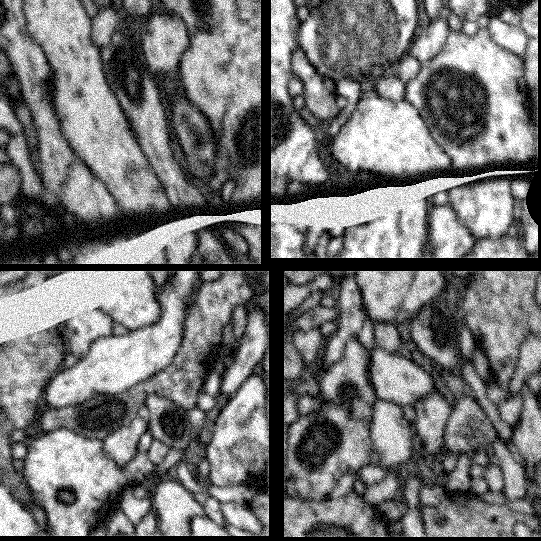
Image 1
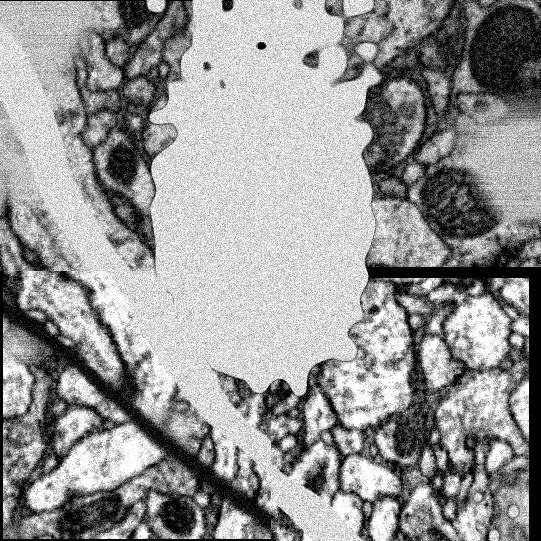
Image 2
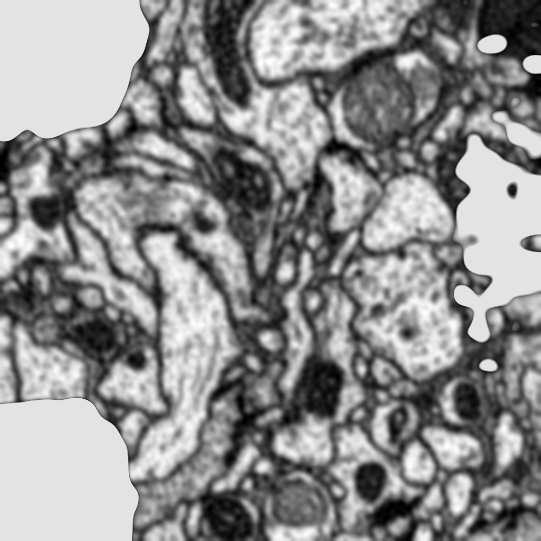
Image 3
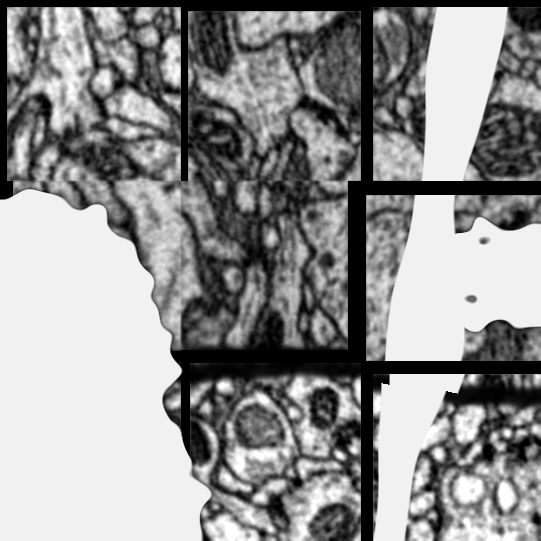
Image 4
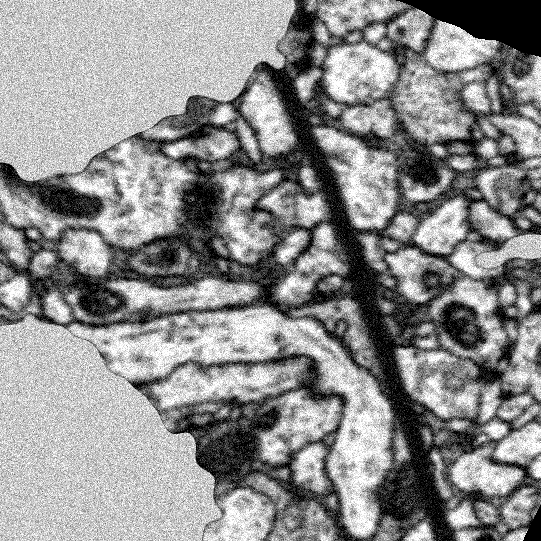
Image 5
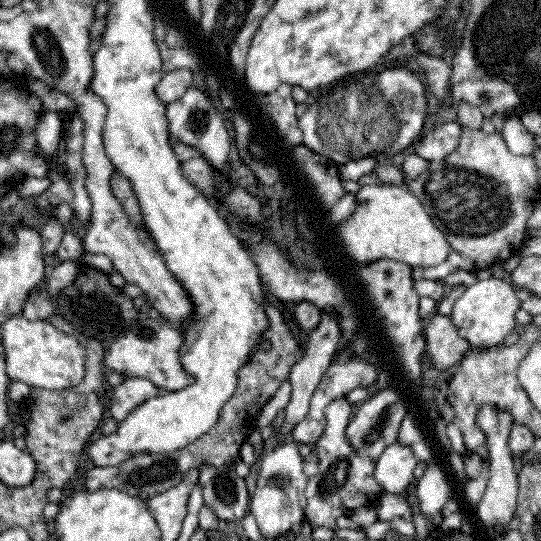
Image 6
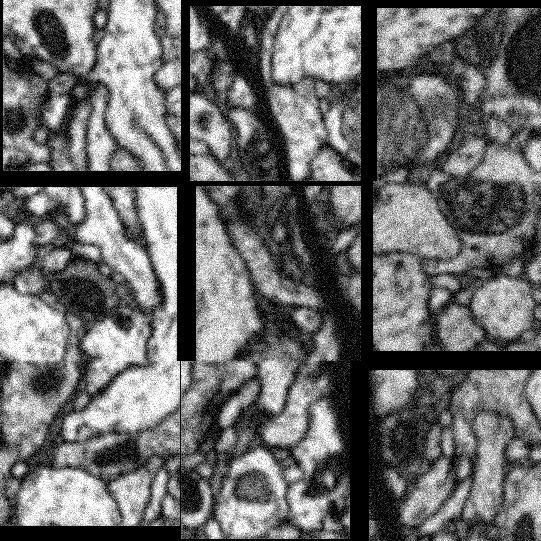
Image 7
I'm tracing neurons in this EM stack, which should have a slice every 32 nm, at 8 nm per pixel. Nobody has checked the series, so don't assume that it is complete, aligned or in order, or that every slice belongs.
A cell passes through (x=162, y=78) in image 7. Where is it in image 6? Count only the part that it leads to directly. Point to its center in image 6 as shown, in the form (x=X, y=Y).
(x=172, y=87)

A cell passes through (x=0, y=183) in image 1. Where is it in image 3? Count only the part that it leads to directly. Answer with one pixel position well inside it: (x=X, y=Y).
(x=41, y=279)

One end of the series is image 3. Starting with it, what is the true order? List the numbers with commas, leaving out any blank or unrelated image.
3, 4, 7, 6, 2, 5, 1

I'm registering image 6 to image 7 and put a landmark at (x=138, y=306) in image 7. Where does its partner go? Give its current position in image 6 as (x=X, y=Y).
(x=160, y=316)

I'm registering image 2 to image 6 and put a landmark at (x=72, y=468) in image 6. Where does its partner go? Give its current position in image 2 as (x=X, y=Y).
(x=8, y=515)

